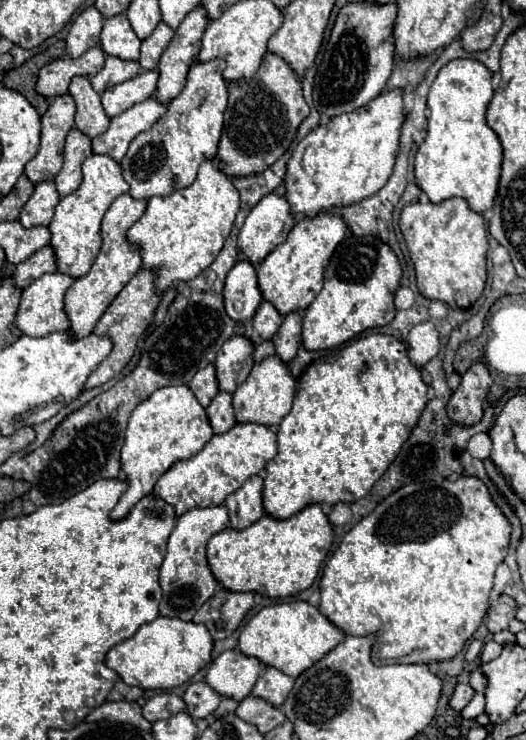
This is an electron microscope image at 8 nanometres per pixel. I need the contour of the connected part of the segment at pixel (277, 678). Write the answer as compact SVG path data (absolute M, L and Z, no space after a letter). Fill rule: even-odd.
M266 667L264 673L256 681L256 685L252 689L252 695L268 701L274 707L280 707L284 703L284 699L288 697L292 685L294 685L292 677L280 673L274 667Z

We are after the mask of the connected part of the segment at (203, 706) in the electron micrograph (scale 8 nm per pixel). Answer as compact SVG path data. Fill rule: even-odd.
M192 683L184 695L182 695L184 703L186 703L186 713L192 719L206 719L208 715L214 713L216 705L220 703L220 695L214 693L206 683Z

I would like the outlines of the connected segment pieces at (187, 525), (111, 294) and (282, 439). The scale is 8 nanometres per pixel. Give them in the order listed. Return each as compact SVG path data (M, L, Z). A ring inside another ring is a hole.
M224 505L190 509L178 519L174 531L168 537L168 553L160 567L160 587L162 587L160 615L162 617L192 621L194 613L212 597L218 583L206 563L206 543L212 535L224 531L226 527L228 527L228 511Z
M124 193L106 211L106 215L102 219L102 249L100 249L100 255L96 257L92 269L84 277L76 279L76 283L66 293L66 313L70 317L70 323L72 323L70 329L72 329L74 337L86 337L94 331L102 313L108 309L108 305L114 301L114 297L122 291L122 287L142 267L140 247L132 245L128 241L126 233L142 217L142 213L146 211L146 203L148 203L146 199L134 199L132 195Z
M364 335L336 353L310 363L298 379L292 411L278 427L278 453L266 465L262 491L266 515L290 519L308 505L354 503L368 495L420 419L428 401L426 393L428 387L422 381L422 373L410 363L404 343L390 335Z

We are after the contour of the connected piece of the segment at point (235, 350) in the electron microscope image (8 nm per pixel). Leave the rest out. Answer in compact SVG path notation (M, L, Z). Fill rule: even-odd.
M232 337L222 345L214 361L220 391L234 393L236 387L246 381L254 365L252 351L254 345L246 337Z

